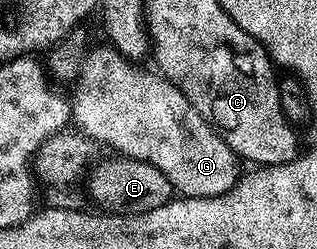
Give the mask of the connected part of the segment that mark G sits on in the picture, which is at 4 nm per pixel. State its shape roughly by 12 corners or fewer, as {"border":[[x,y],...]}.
{"border":[[86,55],[72,122],[184,198],[238,183],[221,133],[161,74]]}

